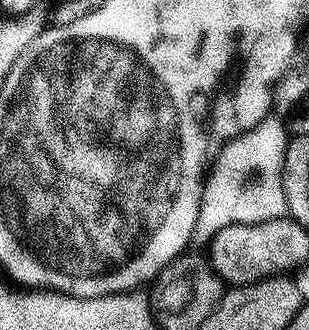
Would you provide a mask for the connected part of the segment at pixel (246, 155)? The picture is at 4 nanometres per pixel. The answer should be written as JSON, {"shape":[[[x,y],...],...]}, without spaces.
{"shape":[[[267,118],[220,149],[202,186],[202,201],[194,226],[197,239],[206,244],[213,236],[221,237],[224,226],[229,224],[259,224],[287,215],[282,185],[287,143],[285,124],[277,118]]]}

